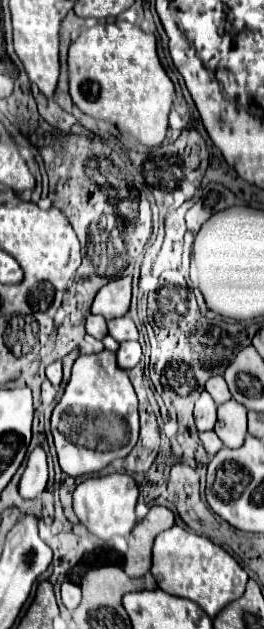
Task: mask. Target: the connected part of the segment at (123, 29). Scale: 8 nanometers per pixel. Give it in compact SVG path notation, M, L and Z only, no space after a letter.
M126 20L82 30L68 52L68 76L70 96L84 114L112 122L118 130L138 138L144 146L164 142L176 92L160 64L154 34L146 34Z

